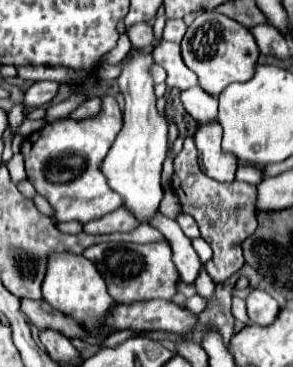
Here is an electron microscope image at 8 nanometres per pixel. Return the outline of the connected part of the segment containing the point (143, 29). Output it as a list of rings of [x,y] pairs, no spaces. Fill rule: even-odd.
[[[141,22],[141,24],[133,24],[127,28],[127,36],[129,36],[129,42],[135,46],[135,48],[143,48],[143,46],[155,46],[155,38],[153,38],[153,30],[149,24]]]

